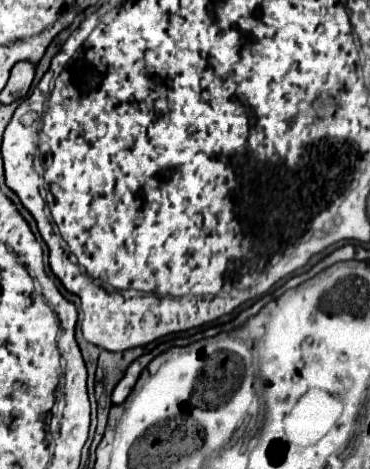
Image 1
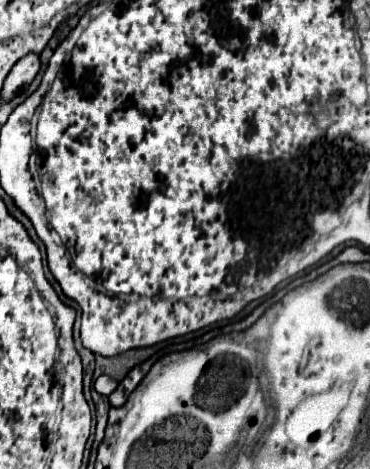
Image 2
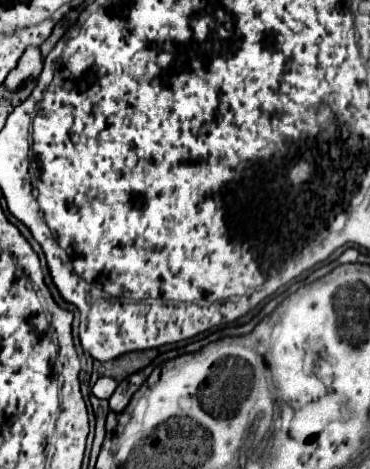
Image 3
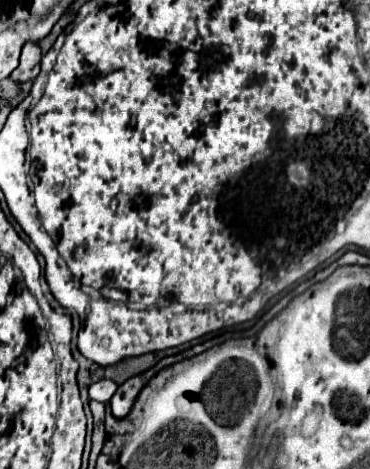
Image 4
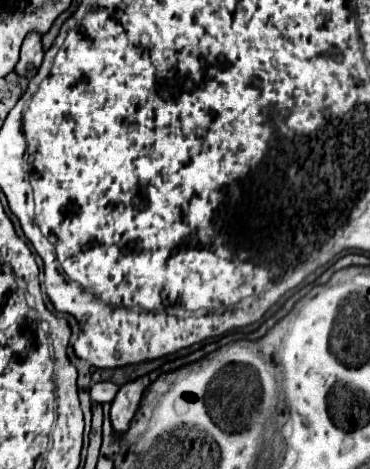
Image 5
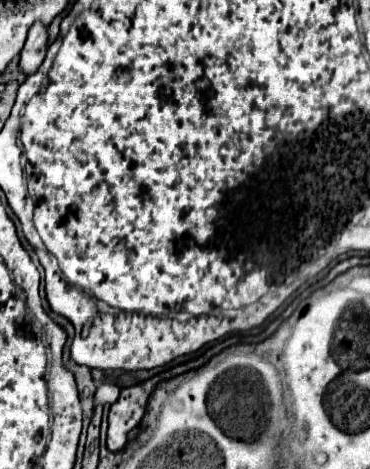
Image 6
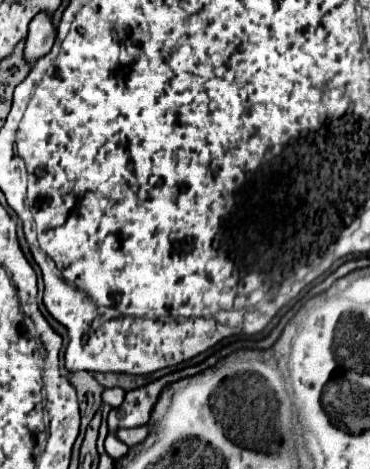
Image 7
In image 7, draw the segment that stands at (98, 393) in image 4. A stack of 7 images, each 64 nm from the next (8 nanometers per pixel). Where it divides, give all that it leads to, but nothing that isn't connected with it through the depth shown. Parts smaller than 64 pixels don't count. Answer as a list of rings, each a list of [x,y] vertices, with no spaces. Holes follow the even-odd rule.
[[[110,388],[110,390],[104,390],[104,402],[106,404],[110,404],[112,408],[118,408],[120,404],[122,404],[122,400],[124,400],[124,396],[126,396],[126,392],[122,390],[122,388]]]

